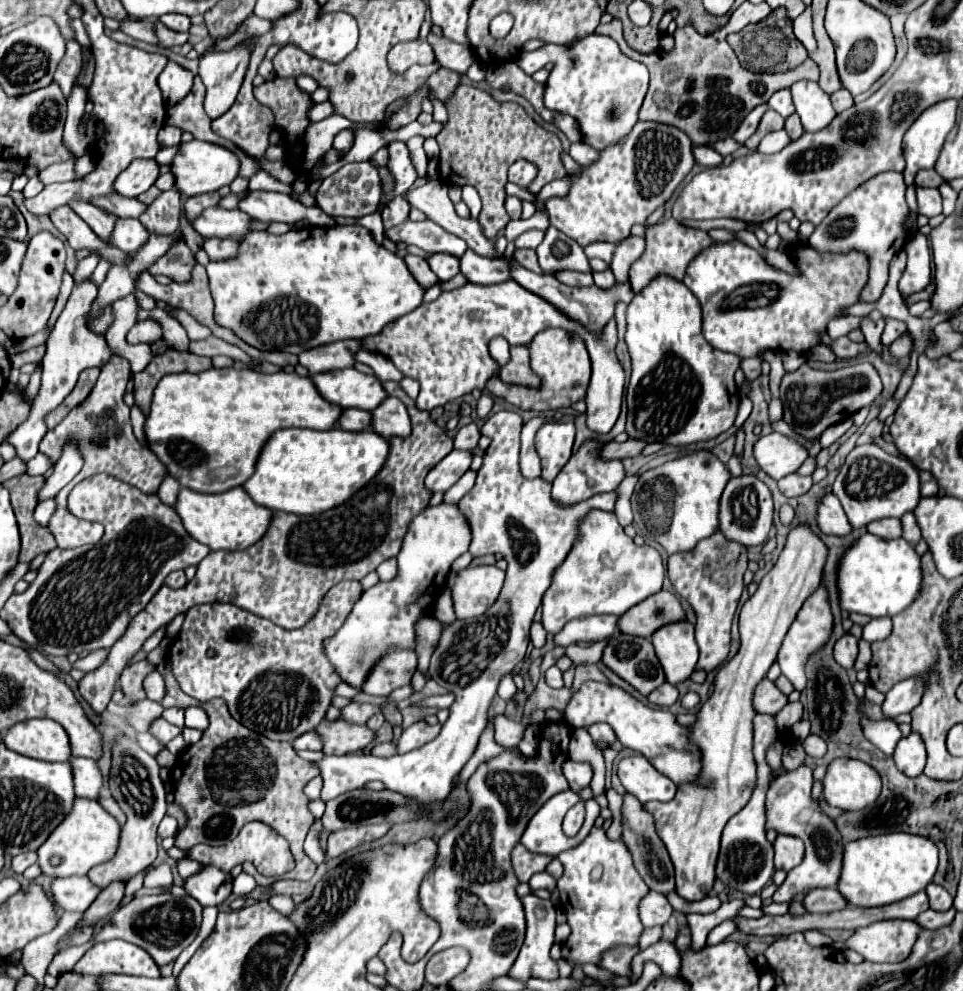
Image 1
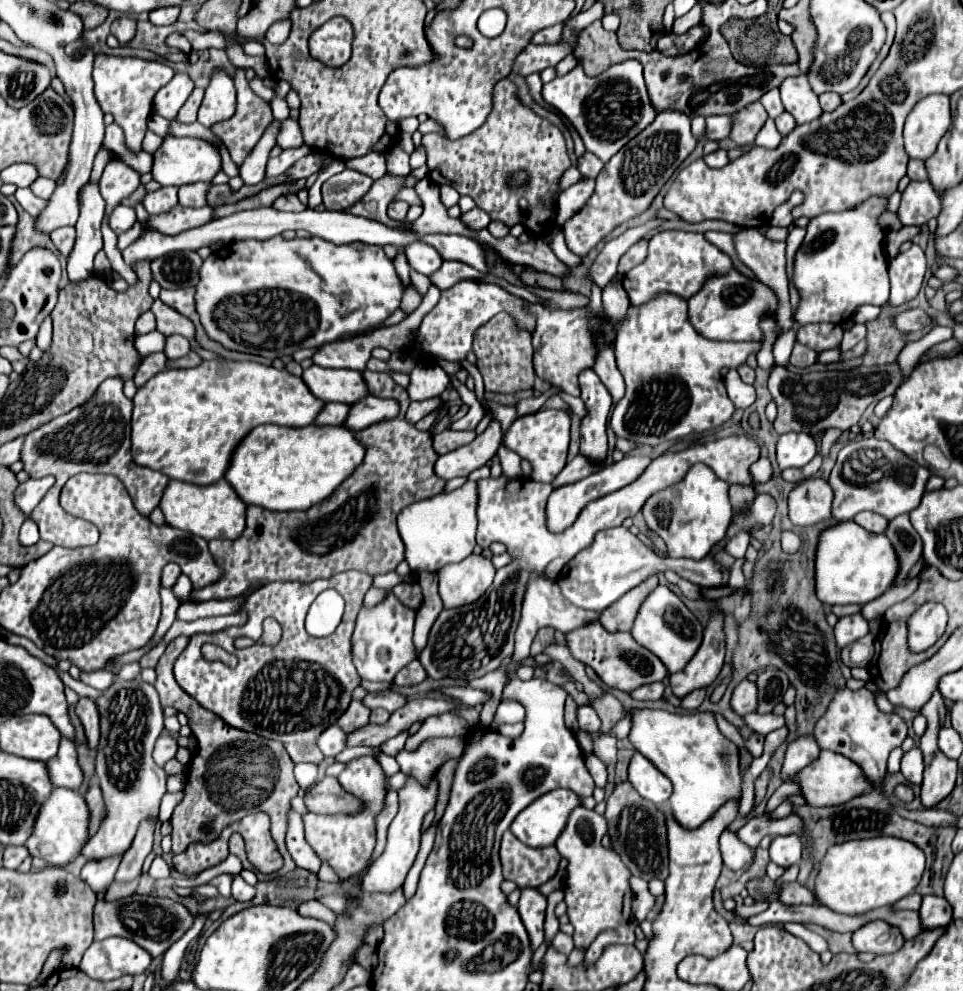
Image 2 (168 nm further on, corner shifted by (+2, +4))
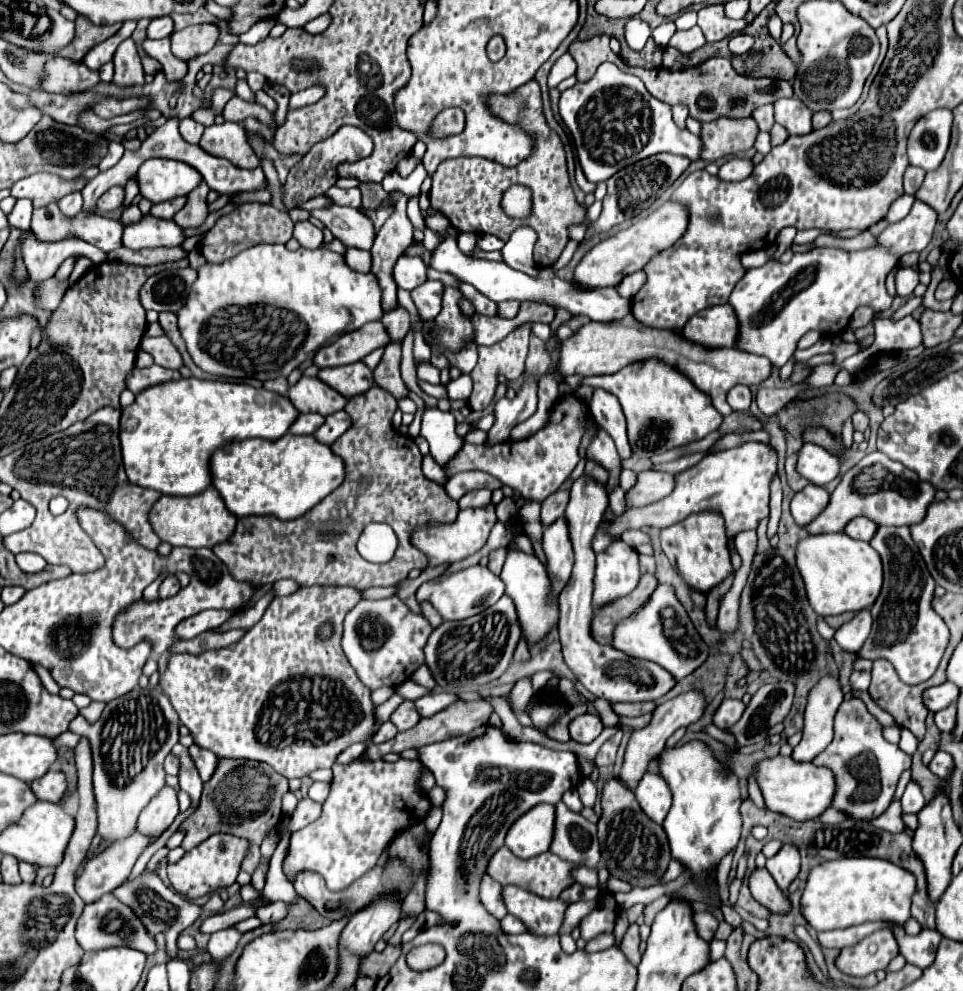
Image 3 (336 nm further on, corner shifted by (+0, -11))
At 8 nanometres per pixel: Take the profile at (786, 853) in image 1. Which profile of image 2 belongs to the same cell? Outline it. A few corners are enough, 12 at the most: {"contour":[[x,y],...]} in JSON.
{"contour":[[795,834],[777,836],[769,846],[771,862],[789,866],[801,862]]}

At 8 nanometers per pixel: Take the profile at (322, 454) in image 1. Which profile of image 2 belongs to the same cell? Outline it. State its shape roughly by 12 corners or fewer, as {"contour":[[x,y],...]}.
{"contour":[[257,426],[225,478],[245,504],[307,510],[355,472],[347,426]]}

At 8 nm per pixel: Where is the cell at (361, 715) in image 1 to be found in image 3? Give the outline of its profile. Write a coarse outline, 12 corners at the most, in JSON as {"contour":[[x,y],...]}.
{"contour":[[403,701],[391,715],[399,731],[417,725],[421,715],[413,701]]}

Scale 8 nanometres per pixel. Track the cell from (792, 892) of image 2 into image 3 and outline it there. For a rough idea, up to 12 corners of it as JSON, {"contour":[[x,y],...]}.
{"contour":[[765,867],[751,871],[749,891],[767,909],[787,913],[789,901]]}

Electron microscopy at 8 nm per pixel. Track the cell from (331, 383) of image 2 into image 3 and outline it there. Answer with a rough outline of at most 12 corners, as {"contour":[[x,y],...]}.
{"contour":[[305,375],[287,397],[299,413],[331,415],[343,395]]}

